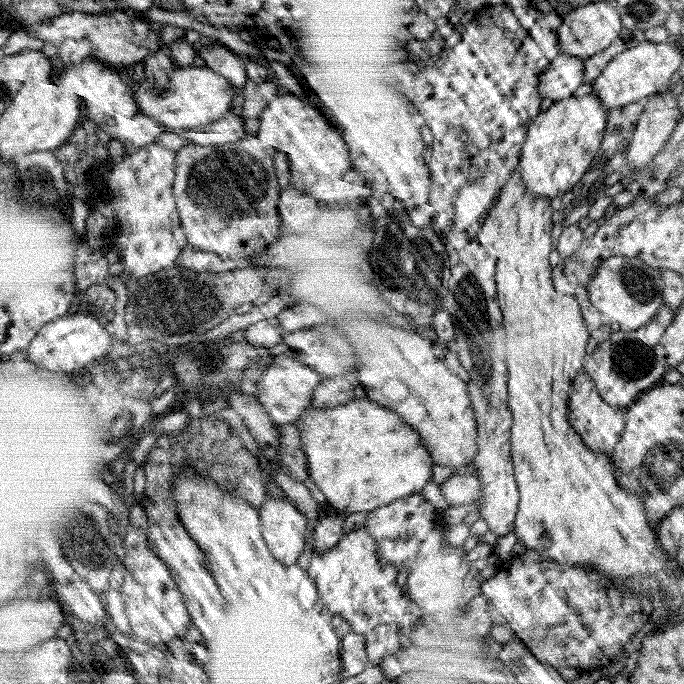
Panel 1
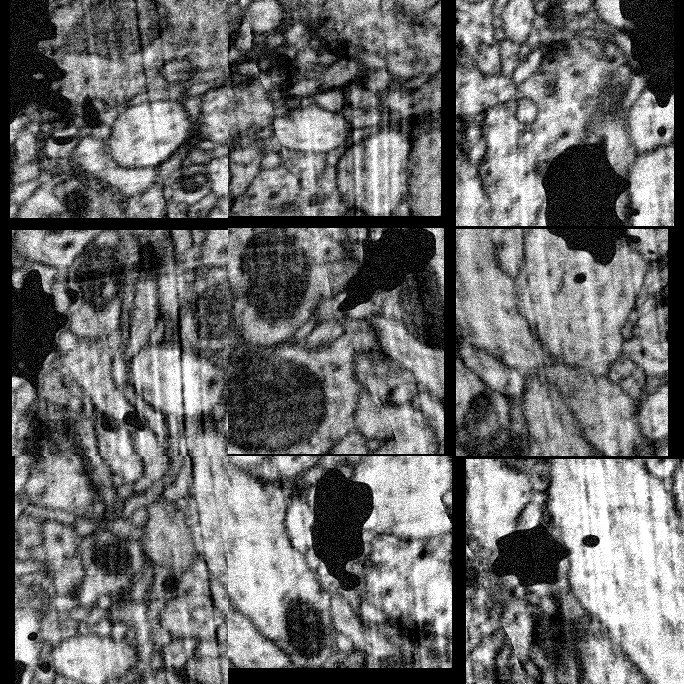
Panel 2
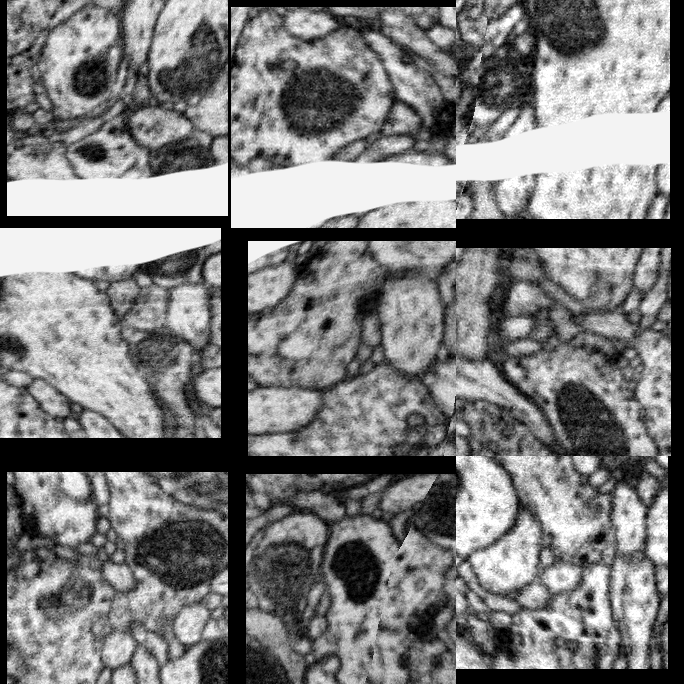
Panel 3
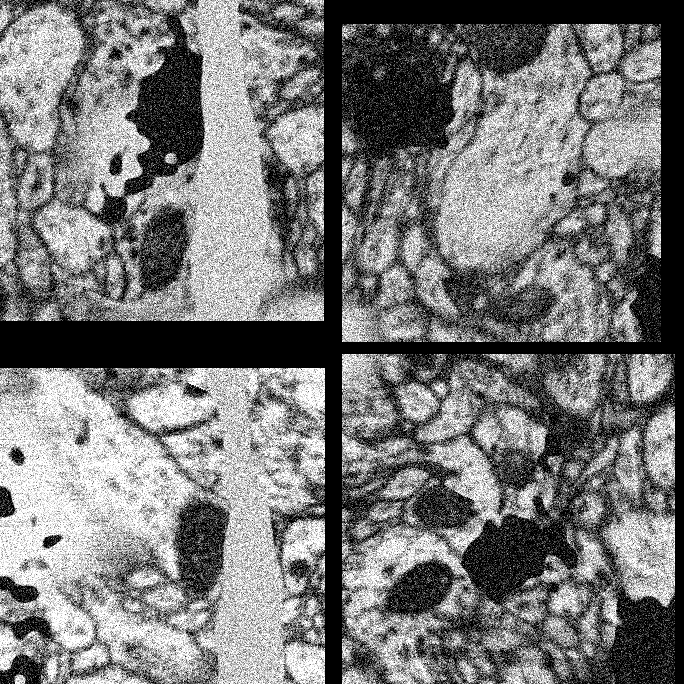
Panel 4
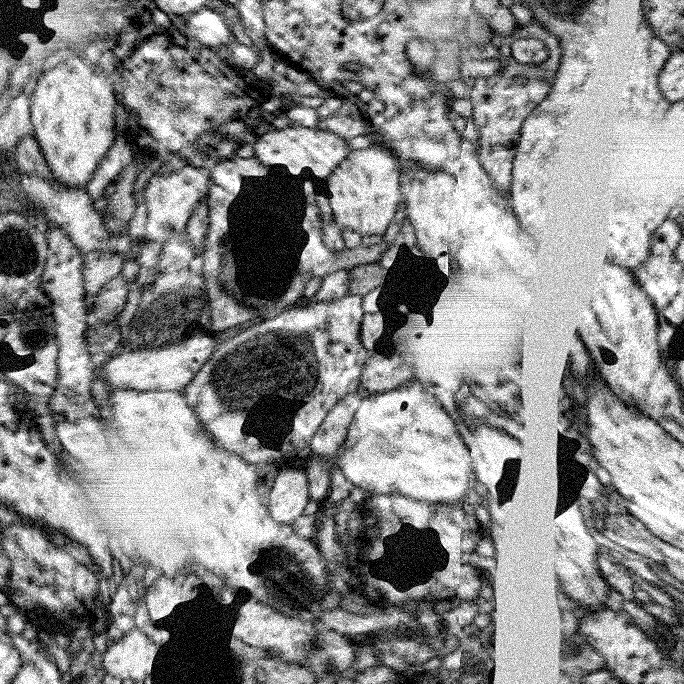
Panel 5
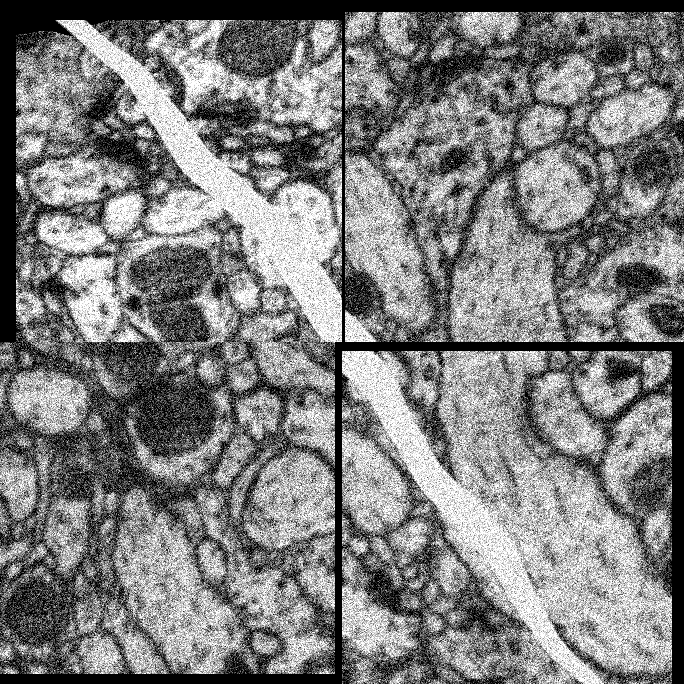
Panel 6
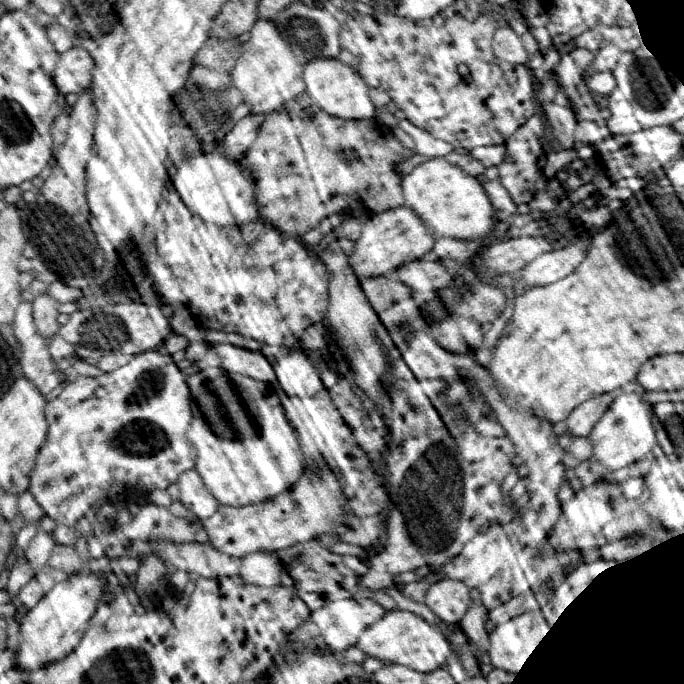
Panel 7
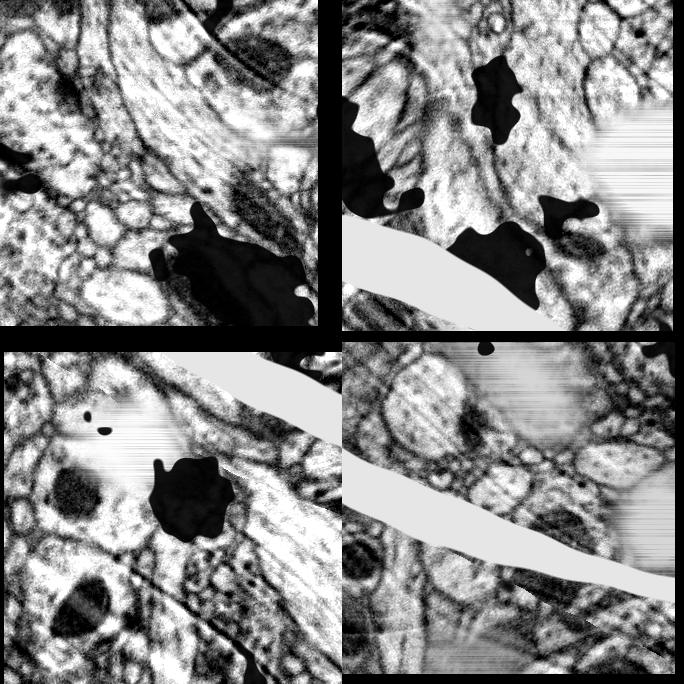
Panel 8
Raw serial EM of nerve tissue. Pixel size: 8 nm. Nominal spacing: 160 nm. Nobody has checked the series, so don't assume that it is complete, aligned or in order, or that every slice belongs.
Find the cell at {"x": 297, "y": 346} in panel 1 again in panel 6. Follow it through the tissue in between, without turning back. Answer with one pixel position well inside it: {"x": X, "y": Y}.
{"x": 262, "y": 414}

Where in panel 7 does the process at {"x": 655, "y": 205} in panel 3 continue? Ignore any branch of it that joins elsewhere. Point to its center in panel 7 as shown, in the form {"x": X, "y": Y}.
{"x": 582, "y": 421}

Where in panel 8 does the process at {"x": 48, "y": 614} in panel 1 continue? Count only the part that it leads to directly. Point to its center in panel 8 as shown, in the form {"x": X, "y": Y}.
{"x": 130, "y": 298}

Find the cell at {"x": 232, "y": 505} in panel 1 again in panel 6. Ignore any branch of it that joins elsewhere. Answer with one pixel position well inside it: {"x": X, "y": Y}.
{"x": 161, "y": 576}

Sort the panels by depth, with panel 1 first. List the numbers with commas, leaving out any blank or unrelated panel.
1, 6, 2, 5, 8, 4, 7, 3

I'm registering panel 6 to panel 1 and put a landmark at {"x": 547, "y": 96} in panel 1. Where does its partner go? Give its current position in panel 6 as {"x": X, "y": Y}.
{"x": 517, "y": 147}

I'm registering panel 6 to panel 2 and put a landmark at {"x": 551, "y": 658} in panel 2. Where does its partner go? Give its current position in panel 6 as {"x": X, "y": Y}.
{"x": 490, "y": 671}

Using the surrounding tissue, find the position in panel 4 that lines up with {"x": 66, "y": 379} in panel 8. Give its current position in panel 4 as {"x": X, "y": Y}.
{"x": 398, "y": 397}

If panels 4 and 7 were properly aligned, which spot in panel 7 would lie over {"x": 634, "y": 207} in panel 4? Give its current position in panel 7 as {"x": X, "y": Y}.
{"x": 570, "y": 487}

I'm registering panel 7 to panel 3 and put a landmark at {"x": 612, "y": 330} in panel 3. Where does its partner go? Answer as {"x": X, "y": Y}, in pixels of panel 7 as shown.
{"x": 531, "y": 430}

